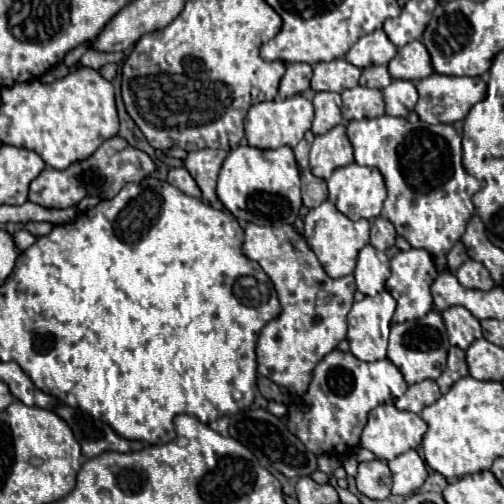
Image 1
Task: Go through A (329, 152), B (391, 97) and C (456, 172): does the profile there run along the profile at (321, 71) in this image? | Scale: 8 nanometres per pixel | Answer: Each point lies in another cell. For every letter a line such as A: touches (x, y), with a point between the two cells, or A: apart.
A: apart
B: apart
C: apart

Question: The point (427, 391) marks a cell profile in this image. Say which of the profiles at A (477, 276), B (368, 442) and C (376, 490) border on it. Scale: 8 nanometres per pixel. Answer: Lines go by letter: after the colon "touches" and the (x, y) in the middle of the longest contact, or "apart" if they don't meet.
A: apart
B: touches (405, 410)
C: apart

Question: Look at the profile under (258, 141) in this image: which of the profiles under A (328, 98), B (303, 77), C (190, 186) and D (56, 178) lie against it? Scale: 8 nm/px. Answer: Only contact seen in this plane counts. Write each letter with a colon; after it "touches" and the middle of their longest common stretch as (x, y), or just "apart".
A: touches (313, 114)
B: touches (288, 97)
C: apart
D: apart

